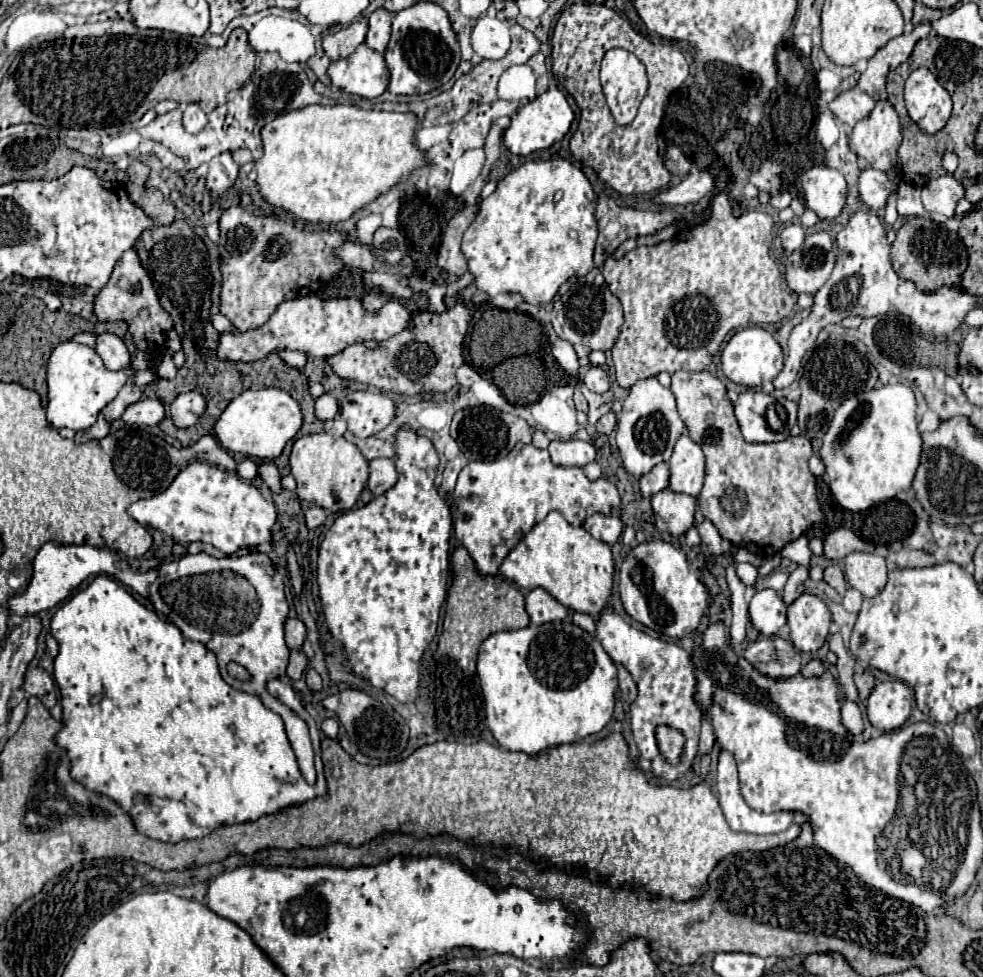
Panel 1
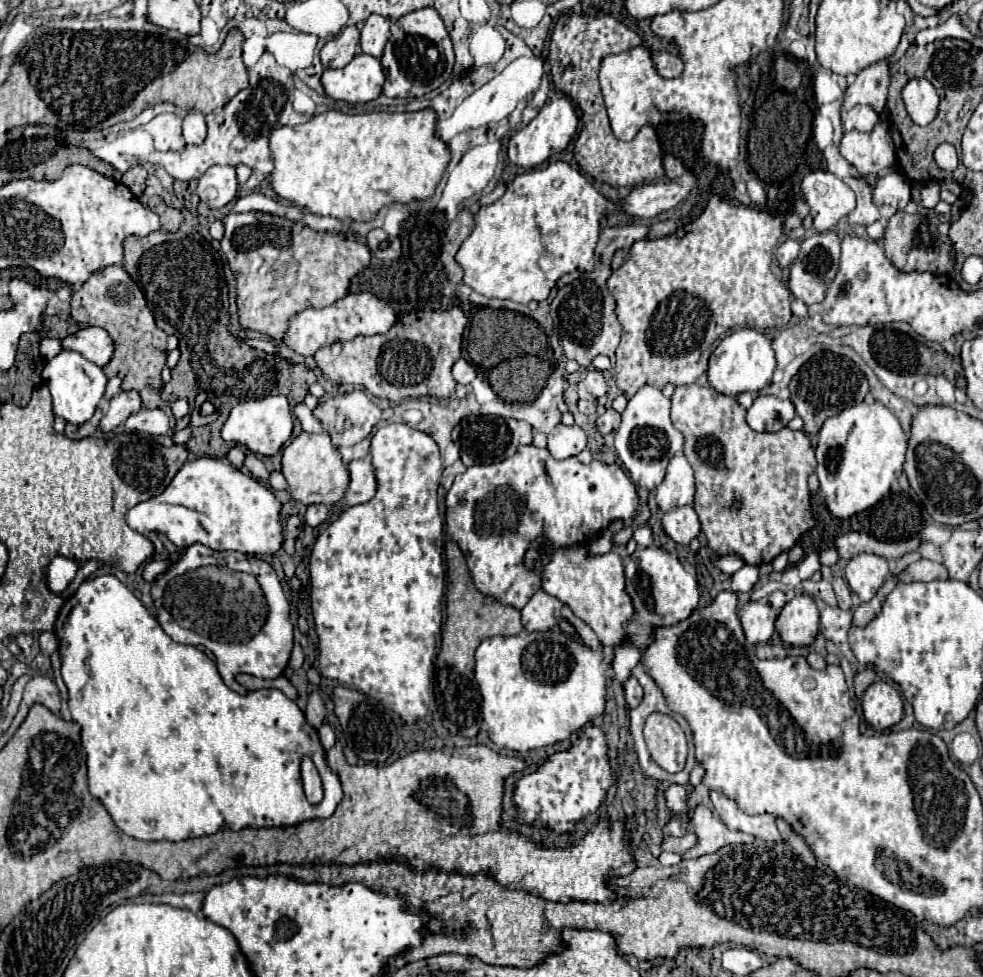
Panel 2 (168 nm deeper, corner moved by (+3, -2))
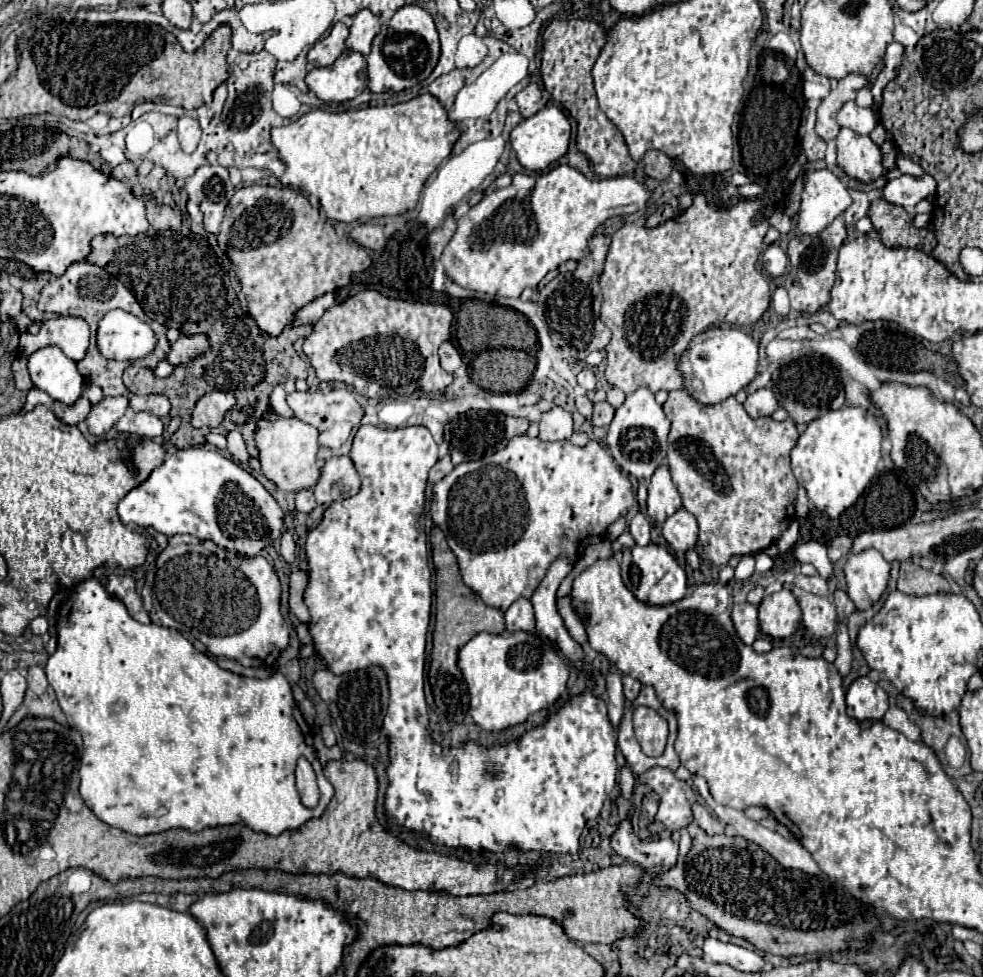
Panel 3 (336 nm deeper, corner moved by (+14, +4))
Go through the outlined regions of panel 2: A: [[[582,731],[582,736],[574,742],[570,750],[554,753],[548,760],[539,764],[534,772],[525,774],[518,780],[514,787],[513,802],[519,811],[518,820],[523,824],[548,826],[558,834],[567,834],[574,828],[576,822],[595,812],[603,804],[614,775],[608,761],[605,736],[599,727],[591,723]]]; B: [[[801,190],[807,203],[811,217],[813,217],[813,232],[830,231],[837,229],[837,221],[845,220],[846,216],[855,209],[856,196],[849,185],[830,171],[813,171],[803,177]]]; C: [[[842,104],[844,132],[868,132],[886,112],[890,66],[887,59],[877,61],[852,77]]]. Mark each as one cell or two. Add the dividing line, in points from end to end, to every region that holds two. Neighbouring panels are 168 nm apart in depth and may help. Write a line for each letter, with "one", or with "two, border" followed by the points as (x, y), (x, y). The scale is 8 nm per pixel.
A: one
B: one
C: two, border (842, 112), (855, 104), (867, 103), (879, 114)

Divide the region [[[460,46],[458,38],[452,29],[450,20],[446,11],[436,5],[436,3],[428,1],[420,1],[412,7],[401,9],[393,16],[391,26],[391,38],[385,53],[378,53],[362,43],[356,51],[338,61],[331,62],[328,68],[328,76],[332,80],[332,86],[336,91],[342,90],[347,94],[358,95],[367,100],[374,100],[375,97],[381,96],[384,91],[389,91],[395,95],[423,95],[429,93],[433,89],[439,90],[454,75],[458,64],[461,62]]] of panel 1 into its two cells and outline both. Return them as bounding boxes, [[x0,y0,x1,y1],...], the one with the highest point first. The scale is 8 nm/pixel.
[[385,1,461,95],[327,43,390,100]]

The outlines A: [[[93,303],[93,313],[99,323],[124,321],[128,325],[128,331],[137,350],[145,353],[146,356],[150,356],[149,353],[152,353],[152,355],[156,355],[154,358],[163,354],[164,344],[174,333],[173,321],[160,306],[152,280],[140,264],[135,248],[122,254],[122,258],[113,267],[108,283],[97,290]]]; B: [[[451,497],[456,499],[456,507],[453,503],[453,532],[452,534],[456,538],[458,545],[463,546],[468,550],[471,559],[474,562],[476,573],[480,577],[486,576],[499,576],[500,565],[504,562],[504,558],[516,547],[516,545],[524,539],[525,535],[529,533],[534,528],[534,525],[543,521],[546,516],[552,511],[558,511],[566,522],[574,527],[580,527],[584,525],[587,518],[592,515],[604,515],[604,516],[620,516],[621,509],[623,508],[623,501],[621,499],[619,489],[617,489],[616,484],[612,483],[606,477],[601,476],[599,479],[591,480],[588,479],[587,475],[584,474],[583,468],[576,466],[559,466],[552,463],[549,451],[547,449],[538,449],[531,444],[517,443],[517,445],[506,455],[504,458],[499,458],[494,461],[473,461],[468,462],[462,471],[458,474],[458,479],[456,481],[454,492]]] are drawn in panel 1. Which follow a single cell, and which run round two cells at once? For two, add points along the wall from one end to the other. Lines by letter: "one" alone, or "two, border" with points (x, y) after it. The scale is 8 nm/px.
A: one
B: one

